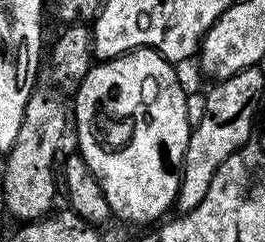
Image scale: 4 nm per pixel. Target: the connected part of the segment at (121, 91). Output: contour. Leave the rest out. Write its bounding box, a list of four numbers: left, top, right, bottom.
[74,47,190,224]

